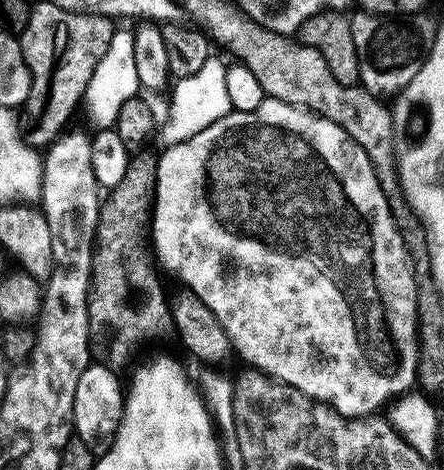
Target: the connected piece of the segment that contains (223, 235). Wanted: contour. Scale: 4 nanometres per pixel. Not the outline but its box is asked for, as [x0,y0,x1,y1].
[151,111,410,419]

